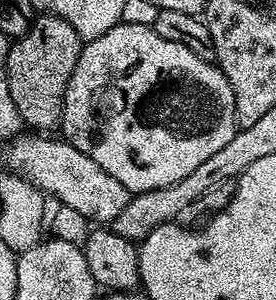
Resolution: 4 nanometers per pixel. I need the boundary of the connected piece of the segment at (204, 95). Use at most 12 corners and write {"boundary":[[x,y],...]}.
{"boundary":[[122,20],[83,43],[60,126],[129,192],[234,140],[215,61]]}

